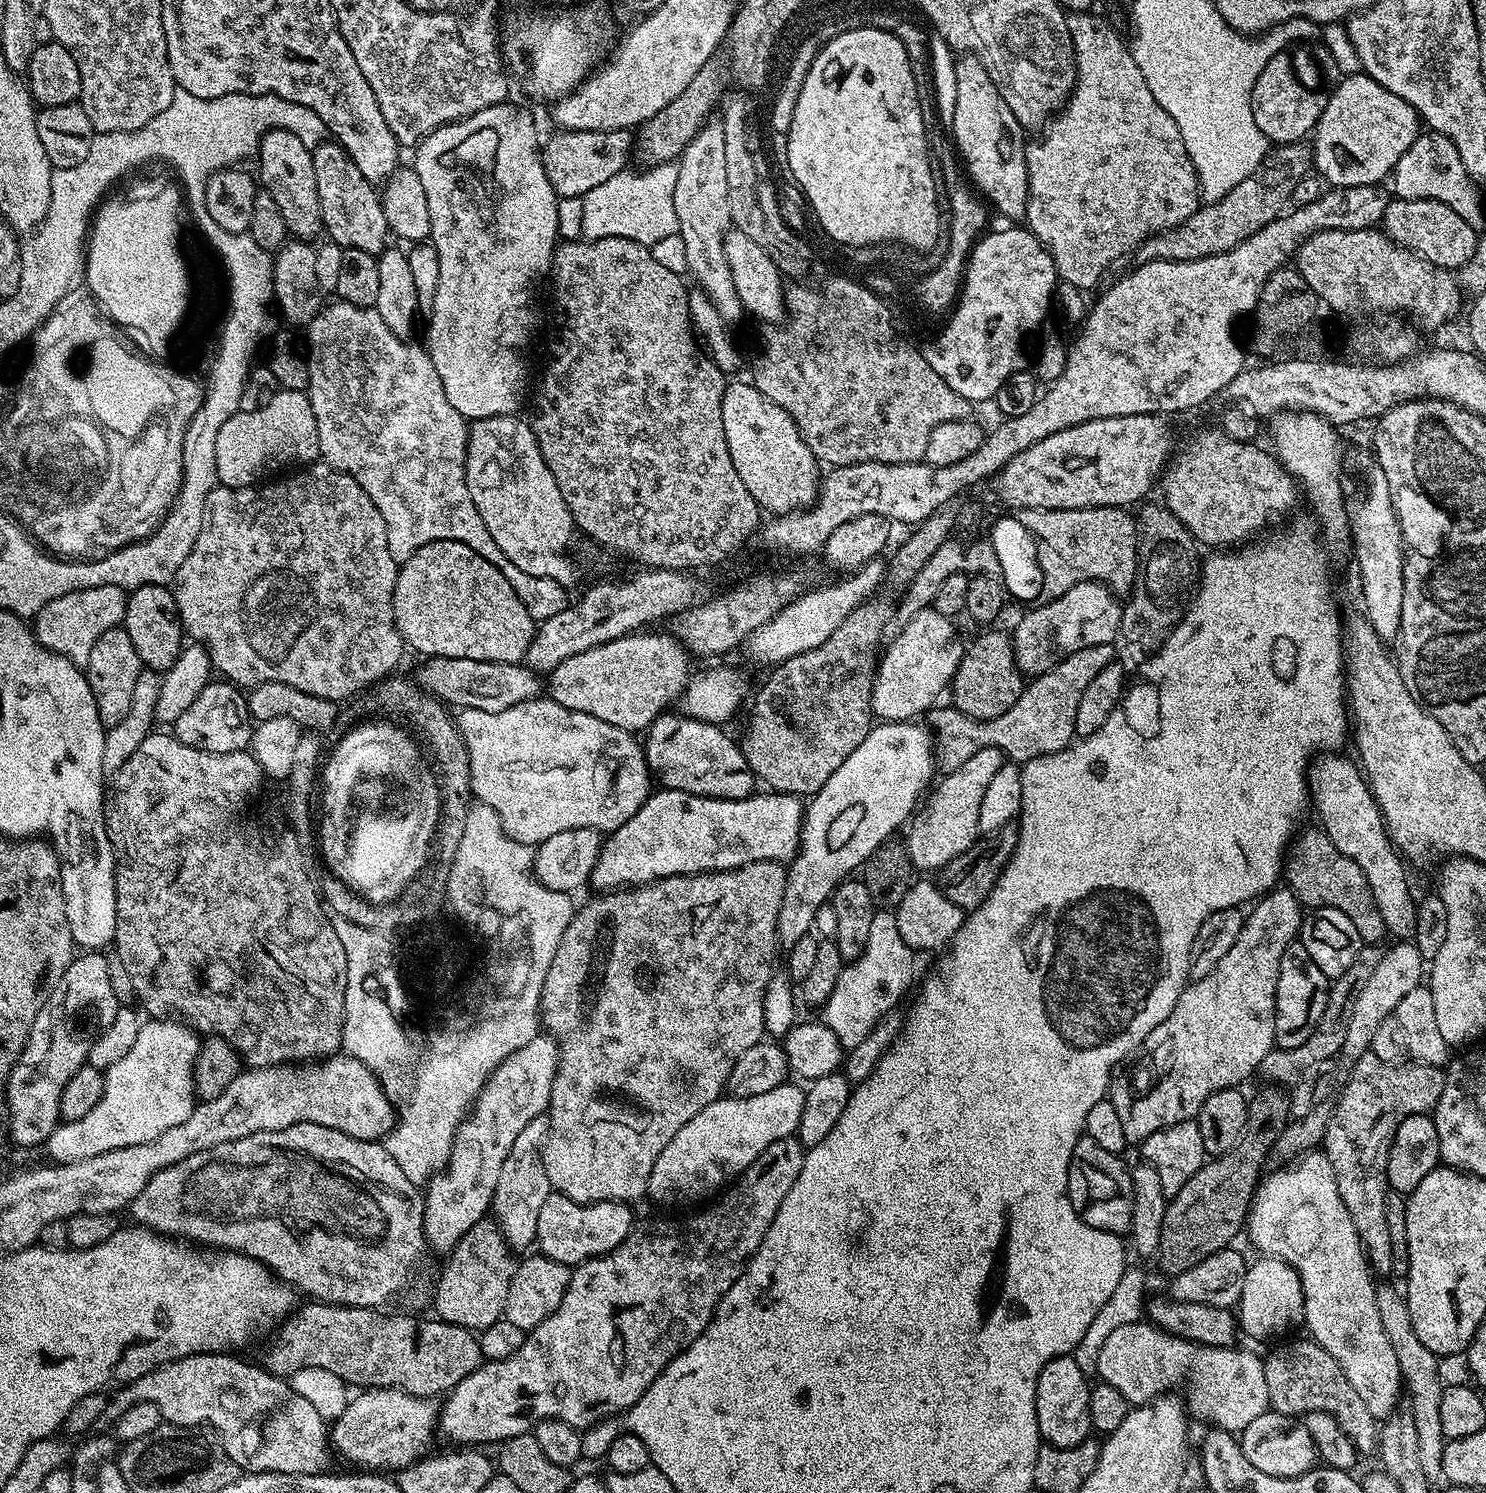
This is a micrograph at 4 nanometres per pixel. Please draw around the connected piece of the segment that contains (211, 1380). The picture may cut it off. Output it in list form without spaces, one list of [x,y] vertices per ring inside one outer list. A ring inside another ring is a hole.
[[[200,1352],[196,1356],[187,1356],[186,1358],[178,1358],[174,1362],[170,1362],[169,1364],[163,1364],[162,1366],[158,1366],[154,1370],[150,1370],[150,1374],[142,1374],[142,1378],[138,1378],[134,1382],[130,1382],[129,1384],[125,1384],[113,1391],[111,1395],[108,1396],[108,1405],[106,1406],[106,1410],[104,1411],[103,1419],[108,1422],[114,1422],[118,1418],[122,1418],[122,1414],[126,1414],[126,1410],[130,1410],[130,1406],[134,1406],[138,1402],[154,1402],[154,1406],[158,1406],[158,1411],[162,1413],[162,1418],[165,1422],[169,1424],[177,1424],[180,1428],[190,1428],[195,1429],[197,1426],[204,1426],[200,1424],[209,1424],[210,1427],[213,1428],[211,1431],[214,1433],[215,1439],[219,1442],[220,1445],[224,1447],[224,1453],[227,1454],[232,1461],[235,1462],[237,1469],[243,1470],[245,1473],[251,1474],[254,1472],[281,1472],[282,1474],[294,1474],[295,1476],[319,1476],[321,1474],[327,1473],[329,1471],[328,1468],[332,1464],[332,1456],[334,1460],[334,1452],[333,1449],[330,1447],[330,1428],[329,1425],[326,1423],[326,1419],[324,1418],[322,1413],[319,1413],[318,1410],[314,1410],[314,1406],[310,1404],[306,1400],[306,1398],[302,1397],[301,1394],[295,1392],[295,1390],[289,1384],[287,1379],[281,1378],[273,1374],[273,1372],[269,1372],[267,1367],[261,1366],[260,1368],[256,1364],[247,1364],[244,1360],[239,1360],[239,1355],[236,1354],[225,1354],[223,1352]]]

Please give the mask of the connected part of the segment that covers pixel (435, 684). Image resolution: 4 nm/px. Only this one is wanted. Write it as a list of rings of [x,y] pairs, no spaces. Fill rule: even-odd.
[[[441,656],[425,659],[423,663],[424,665],[414,673],[416,683],[431,696],[437,696],[445,704],[455,706],[457,709],[473,708],[497,712],[506,710],[510,706],[518,706],[518,702],[537,699],[541,695],[541,677],[523,663],[503,664],[470,658],[442,658]]]

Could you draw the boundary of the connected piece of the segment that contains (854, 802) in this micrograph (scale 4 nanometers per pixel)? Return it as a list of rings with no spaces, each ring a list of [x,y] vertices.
[[[880,722],[872,727],[866,738],[862,738],[862,746],[858,746],[858,750],[854,750],[854,754],[850,754],[834,774],[830,774],[826,786],[807,801],[804,827],[800,830],[800,851],[787,865],[786,894],[782,896],[782,910],[778,912],[778,941],[785,949],[792,949],[798,938],[813,931],[812,923],[820,907],[831,901],[832,892],[840,881],[849,879],[855,873],[852,871],[863,866],[878,846],[885,844],[900,827],[905,827],[937,772],[934,737],[923,723]]]

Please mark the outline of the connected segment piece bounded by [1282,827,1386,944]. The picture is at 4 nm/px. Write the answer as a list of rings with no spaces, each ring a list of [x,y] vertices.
[[[1319,827],[1303,832],[1293,839],[1286,853],[1282,869],[1286,887],[1300,899],[1301,905],[1342,910],[1342,914],[1354,922],[1364,944],[1380,944],[1386,936],[1382,914],[1358,862],[1342,854],[1342,850],[1338,850],[1338,846],[1334,846],[1334,842],[1330,842],[1328,835]]]

